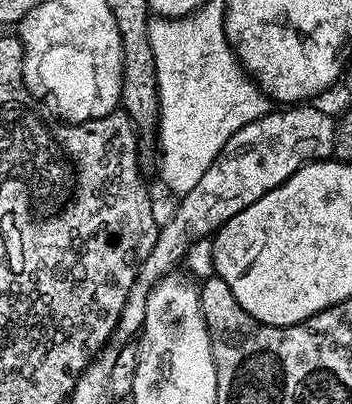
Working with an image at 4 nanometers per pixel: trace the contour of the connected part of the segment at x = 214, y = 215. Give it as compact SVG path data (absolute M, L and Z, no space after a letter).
M283 107L280 113L268 111L263 117L258 117L253 123L247 123L241 127L241 131L234 133L225 143L225 147L215 156L213 163L201 175L201 179L193 186L189 192L182 194L178 198L179 206L175 209L175 218L168 225L164 224L157 235L157 243L153 243L153 251L149 251L149 259L139 269L137 279L129 291L129 299L125 299L125 307L119 316L119 322L115 328L113 337L119 343L127 343L138 334L145 323L145 305L153 287L168 273L174 273L184 264L189 239L203 239L214 234L233 215L245 211L261 195L273 191L285 179L289 179L303 165L308 165L310 161L322 161L330 158L335 152L335 126L336 118L330 117L327 113L322 113L319 109L307 109L311 107Z

